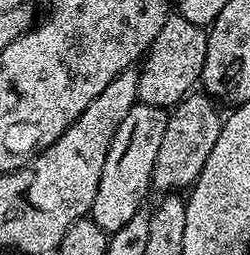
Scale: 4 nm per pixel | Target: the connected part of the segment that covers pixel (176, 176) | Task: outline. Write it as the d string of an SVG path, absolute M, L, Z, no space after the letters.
M190 94L169 112L167 134L163 134L163 146L159 146L159 158L153 171L153 188L161 194L173 194L178 190L188 189L197 183L203 166L207 166L207 158L211 158L211 150L215 150L215 142L219 142L219 134L225 125L223 112L208 94Z

